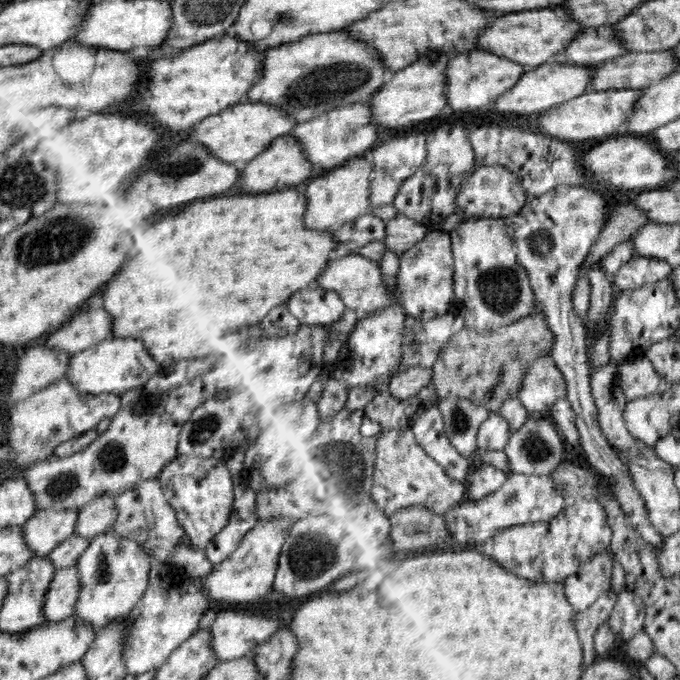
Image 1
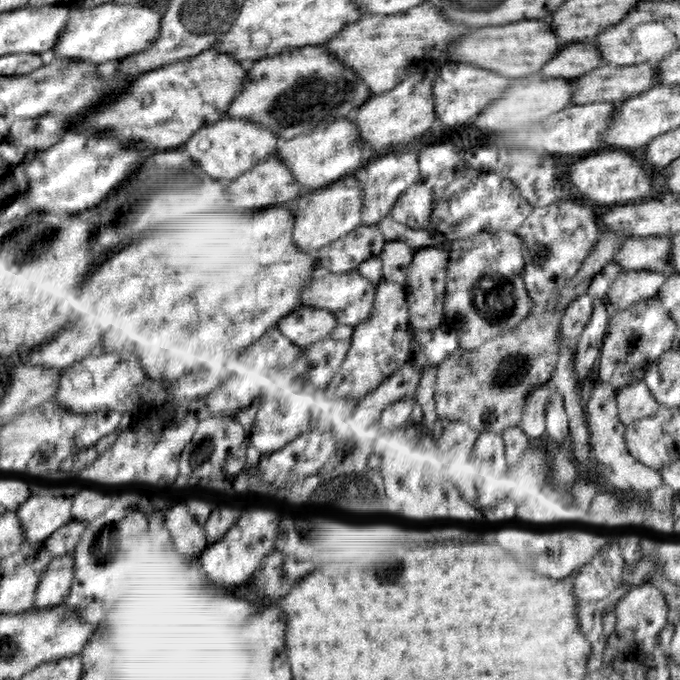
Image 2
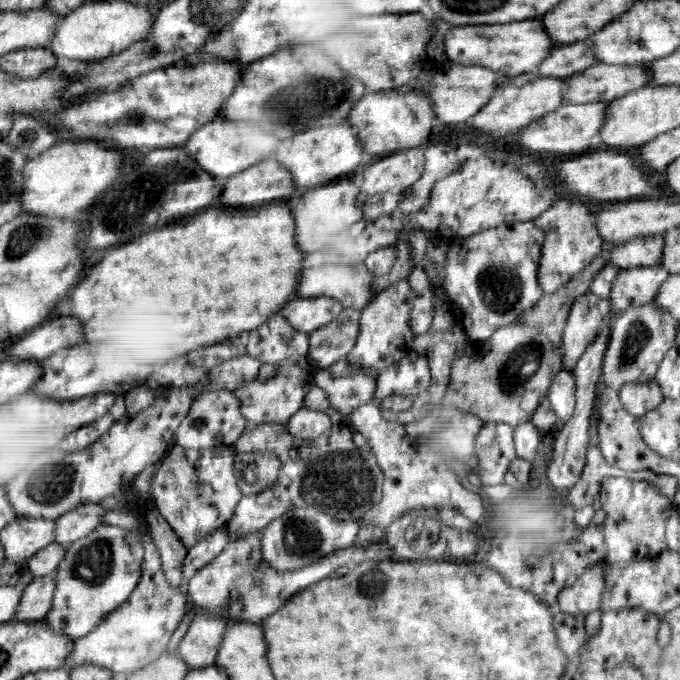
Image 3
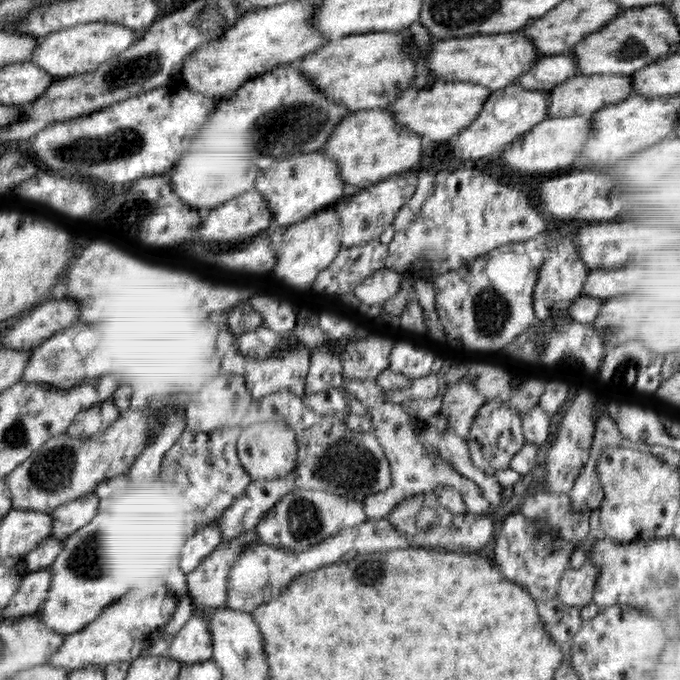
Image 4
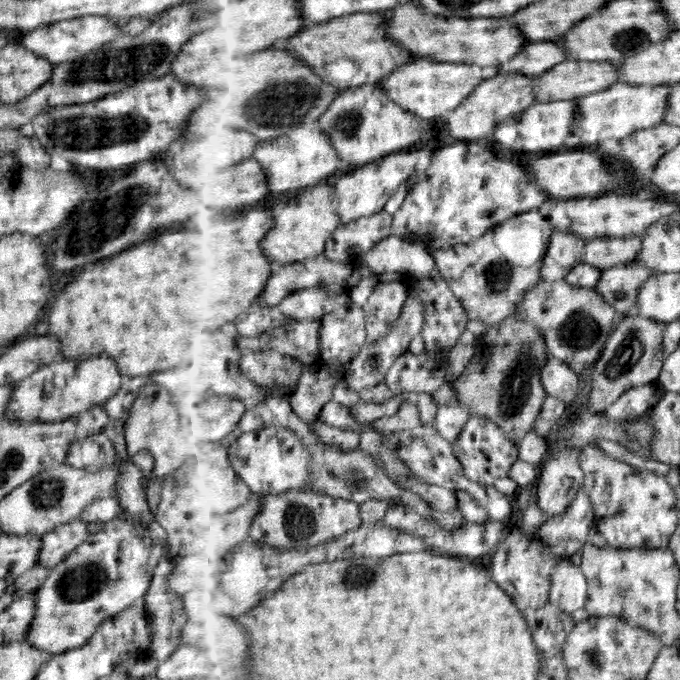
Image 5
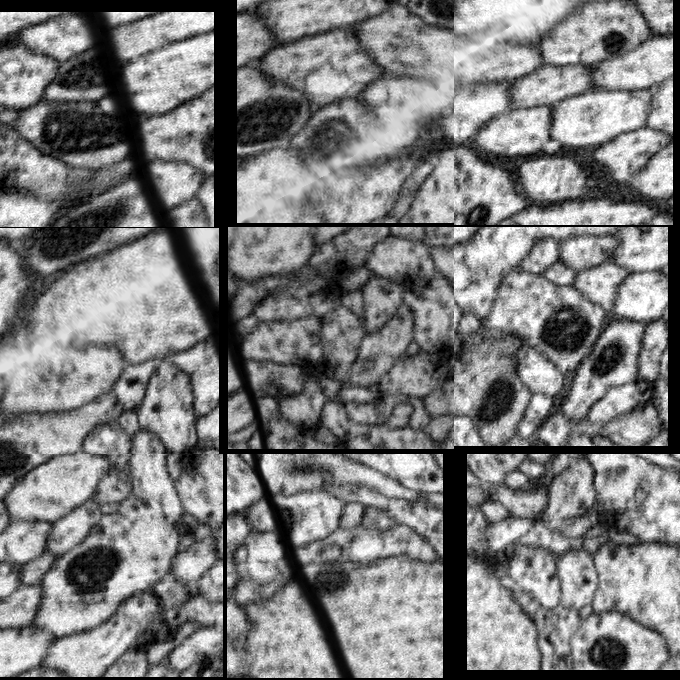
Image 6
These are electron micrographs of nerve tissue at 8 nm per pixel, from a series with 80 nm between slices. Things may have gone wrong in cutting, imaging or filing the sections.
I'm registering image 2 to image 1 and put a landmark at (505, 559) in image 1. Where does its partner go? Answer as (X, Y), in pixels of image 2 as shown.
(521, 549)

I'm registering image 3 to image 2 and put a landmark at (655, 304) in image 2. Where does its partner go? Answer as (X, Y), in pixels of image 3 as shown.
(664, 299)

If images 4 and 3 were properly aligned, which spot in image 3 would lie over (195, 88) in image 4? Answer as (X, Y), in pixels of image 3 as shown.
(201, 68)

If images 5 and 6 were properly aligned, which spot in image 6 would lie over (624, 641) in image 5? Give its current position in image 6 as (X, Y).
(639, 635)

